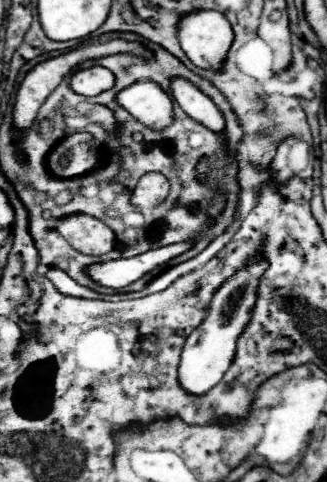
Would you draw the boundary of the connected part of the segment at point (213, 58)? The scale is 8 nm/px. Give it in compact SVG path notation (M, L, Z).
M190 11L176 27L180 47L196 67L220 69L232 43L232 27L220 11Z

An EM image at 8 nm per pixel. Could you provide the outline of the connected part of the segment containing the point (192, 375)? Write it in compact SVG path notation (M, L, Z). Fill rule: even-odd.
M264 261L254 263L244 271L238 271L232 279L228 279L228 283L224 283L224 287L216 291L204 323L196 327L196 331L192 331L192 335L186 339L182 359L180 359L180 369L178 369L178 383L188 395L200 397L208 393L214 385L220 383L220 379L228 371L234 359L236 339L240 331L244 331L244 327L248 325L252 303L256 299L256 283L264 273L264 267L266 267Z

